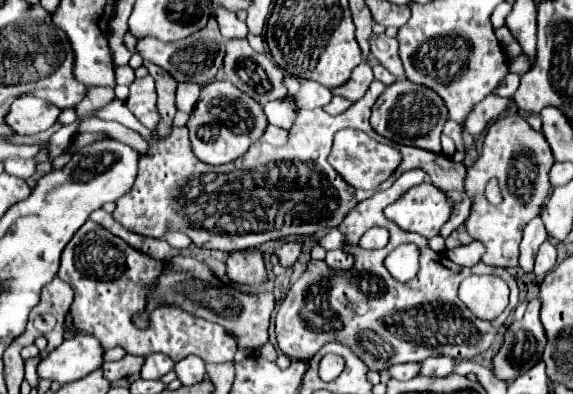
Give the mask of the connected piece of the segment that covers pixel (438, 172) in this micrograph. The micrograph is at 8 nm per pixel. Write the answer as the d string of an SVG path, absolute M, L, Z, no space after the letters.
M399 145L397 147L399 149L399 153L401 153L401 163L399 163L399 167L395 169L395 173L391 175L391 179L389 181L385 181L383 185L379 185L379 189L387 189L403 171L407 171L407 169L415 169L415 167L419 167L419 169L423 169L429 177L431 177L431 181L433 181L433 185L435 187L439 187L439 191L443 191L445 195L447 195L447 201L453 205L453 211L451 211L451 217L449 217L449 221L441 227L441 231L439 231L439 235L443 237L443 239L447 239L461 223L463 223L463 219L467 219L469 217L469 207L471 207L471 201L469 201L469 197L465 195L465 191L463 191L463 177L465 177L465 165L463 163L455 163L455 161L451 161L451 157L447 157L447 155L443 155L443 153L431 153L431 151L425 151L425 149L417 149L417 147L403 147L403 145Z

